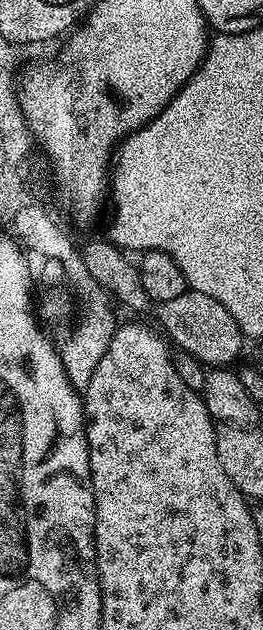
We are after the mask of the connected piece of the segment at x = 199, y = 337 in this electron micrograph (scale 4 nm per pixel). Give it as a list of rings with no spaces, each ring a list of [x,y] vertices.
[[[187,288],[179,297],[157,303],[156,316],[165,332],[183,353],[194,356],[206,366],[232,364],[242,350],[244,337],[238,323],[216,298]]]

